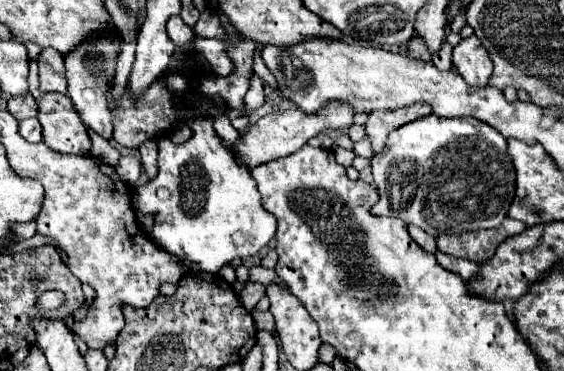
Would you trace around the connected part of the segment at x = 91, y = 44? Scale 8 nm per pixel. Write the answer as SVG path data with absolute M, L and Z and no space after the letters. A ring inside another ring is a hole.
M104 28L96 36L80 42L74 52L70 50L70 54L66 54L68 96L72 98L84 124L106 140L112 138L112 120L110 120L108 106L106 106L106 94L116 76L116 62L118 62L122 46L124 46L122 36L118 32L114 32L112 28Z

